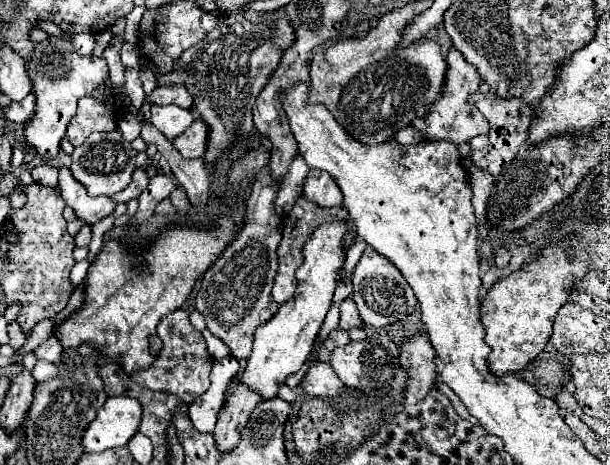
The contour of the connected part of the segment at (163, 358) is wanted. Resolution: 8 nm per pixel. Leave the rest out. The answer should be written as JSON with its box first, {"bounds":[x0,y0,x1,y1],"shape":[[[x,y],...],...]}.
{"bounds":[130,309,214,405],"shape":[[[178,309],[160,321],[158,337],[162,339],[162,351],[160,351],[158,359],[154,361],[154,365],[150,369],[134,373],[130,379],[142,387],[146,385],[148,389],[158,389],[158,391],[168,389],[170,393],[178,395],[184,403],[190,405],[202,393],[206,393],[210,387],[210,371],[214,365],[214,359],[210,357],[210,353],[206,349],[206,341],[202,337],[202,333],[198,329],[194,329],[194,325],[188,319],[188,311],[184,311],[184,309]]]}

